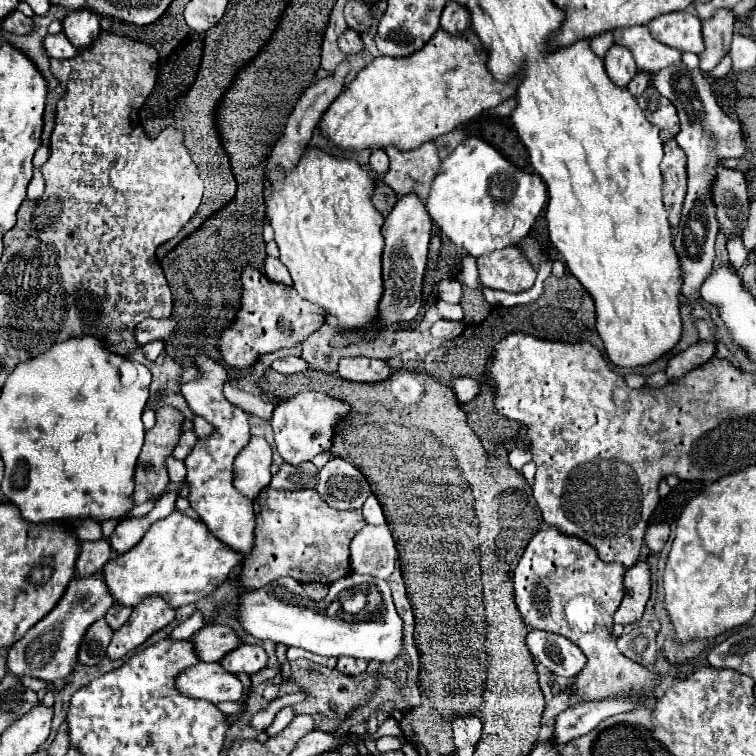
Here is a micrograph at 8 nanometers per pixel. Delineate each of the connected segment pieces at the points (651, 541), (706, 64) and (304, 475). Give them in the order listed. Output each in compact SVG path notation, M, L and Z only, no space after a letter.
M654 523L654 525L648 527L644 541L646 541L646 545L648 545L652 551L660 553L660 549L662 549L664 543L668 541L668 537L670 537L670 527L668 527L666 523Z
M718 9L708 21L702 21L706 49L700 55L700 69L712 71L718 61L730 51L736 17L732 9Z
M282 463L270 483L270 487L274 489L288 489L288 491L308 489L316 485L318 485L318 469L314 467L314 463L302 463L296 467L290 463Z

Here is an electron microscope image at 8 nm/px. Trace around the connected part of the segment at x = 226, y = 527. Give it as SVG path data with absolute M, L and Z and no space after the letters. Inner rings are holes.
M198 355L196 361L198 361L196 367L202 371L202 377L198 381L184 383L182 393L188 399L190 409L196 415L204 417L208 423L212 423L216 427L216 433L206 439L198 439L192 453L184 461L188 469L186 481L190 485L188 499L192 509L210 529L210 533L222 543L226 543L230 549L240 553L242 559L246 559L254 549L254 509L252 509L252 501L240 495L232 485L232 461L234 461L234 455L250 439L248 419L240 407L232 405L222 395L222 385L228 379L226 371L218 367L218 363L210 361L208 357Z

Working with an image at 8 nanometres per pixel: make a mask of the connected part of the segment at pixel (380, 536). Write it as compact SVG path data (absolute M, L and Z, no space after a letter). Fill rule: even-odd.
M366 525L350 543L350 571L388 579L394 571L398 551L388 527Z

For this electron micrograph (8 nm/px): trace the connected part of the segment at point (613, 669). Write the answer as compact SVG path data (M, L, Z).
M558 527L540 529L526 545L526 549L514 569L516 607L518 607L524 623L530 629L542 629L542 631L564 635L566 639L576 643L588 657L586 667L580 671L580 675L572 683L572 691L574 691L576 699L570 705L584 703L584 701L604 701L604 699L614 699L620 695L630 697L634 701L642 701L642 707L652 709L652 705L654 705L656 689L660 685L658 673L654 673L646 667L640 667L636 661L630 661L628 657L624 657L616 647L616 637L612 637L612 625L614 625L612 615L616 613L616 609L622 601L622 595L624 595L624 573L626 573L624 565L604 563L602 559L598 559L596 549L588 547L588 543L584 543L584 539L564 535L558 531Z

